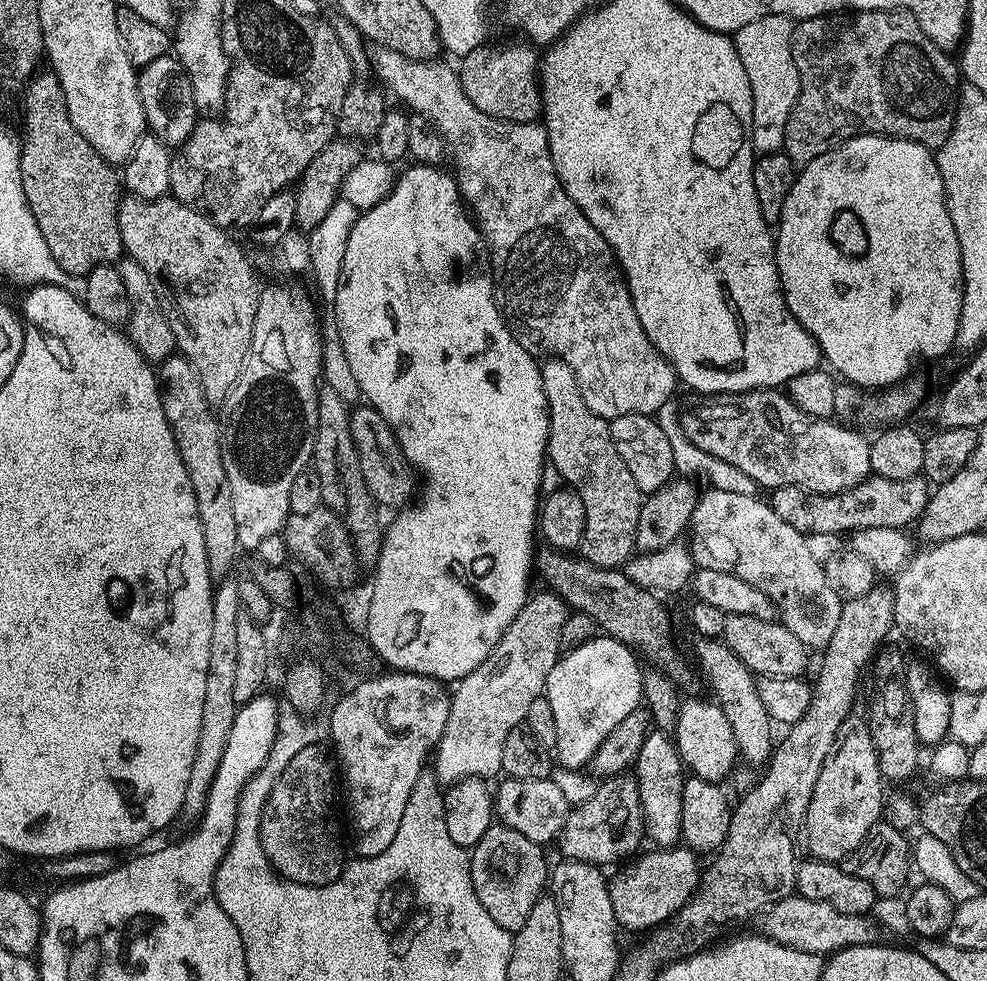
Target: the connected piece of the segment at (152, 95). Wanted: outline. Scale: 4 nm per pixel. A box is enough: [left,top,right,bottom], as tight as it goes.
[136,54,198,149]

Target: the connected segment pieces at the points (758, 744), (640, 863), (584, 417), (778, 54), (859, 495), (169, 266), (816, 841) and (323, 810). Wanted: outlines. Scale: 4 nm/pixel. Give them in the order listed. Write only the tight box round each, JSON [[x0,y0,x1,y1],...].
[[695,638,774,765],[608,846,701,930],[540,358,642,569],[734,16,800,153],[770,474,930,538],[118,194,262,405],[804,714,886,862],[260,747,346,884]]

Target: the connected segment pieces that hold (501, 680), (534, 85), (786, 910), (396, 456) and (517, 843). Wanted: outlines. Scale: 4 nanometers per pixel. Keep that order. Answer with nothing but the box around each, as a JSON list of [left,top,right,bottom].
[[434,590,570,785],[459,43,541,124],[763,894,878,958],[350,402,418,510],[470,822,550,934]]

